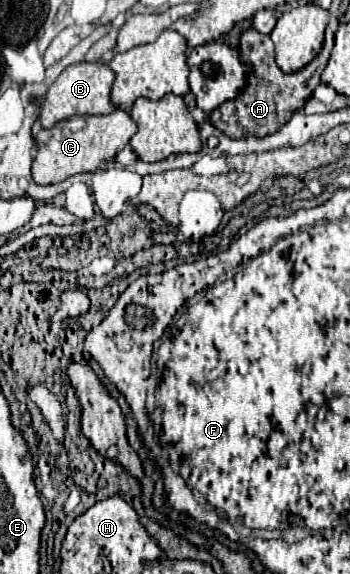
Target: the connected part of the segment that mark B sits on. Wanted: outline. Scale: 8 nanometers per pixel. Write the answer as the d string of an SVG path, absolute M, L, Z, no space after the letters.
M75 63L63 69L63 73L57 77L57 81L49 87L43 107L41 107L41 127L49 129L59 121L65 121L73 115L107 115L113 113L117 107L111 101L111 87L115 81L115 73L105 63Z

